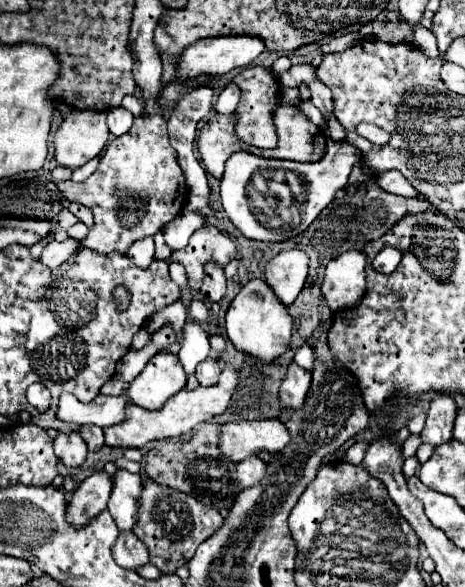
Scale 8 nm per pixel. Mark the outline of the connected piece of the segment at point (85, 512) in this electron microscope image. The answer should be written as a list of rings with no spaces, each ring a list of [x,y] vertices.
[[[97,471],[77,485],[69,505],[67,505],[67,521],[81,529],[87,521],[93,521],[101,511],[107,509],[107,501],[111,495],[111,475],[105,471]]]

